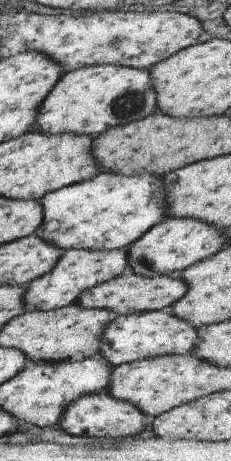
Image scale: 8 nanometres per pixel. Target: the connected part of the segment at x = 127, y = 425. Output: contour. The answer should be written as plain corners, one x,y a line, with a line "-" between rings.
107,390
92,395
82,395
74,399
62,413
58,425
70,435
85,435
90,437
109,437
111,439
135,436
144,427
144,414
138,411
132,403
116,399

